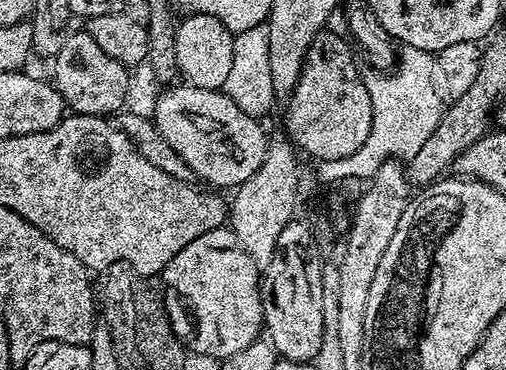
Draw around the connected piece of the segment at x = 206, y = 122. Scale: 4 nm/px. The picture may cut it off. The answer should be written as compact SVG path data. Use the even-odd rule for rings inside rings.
M175 83L164 88L161 93L163 94L155 101L155 113L153 112L157 131L161 131L165 143L169 143L169 147L173 147L173 151L177 151L177 155L181 155L185 163L189 163L192 174L196 178L200 177L198 178L200 182L211 187L219 187L215 185L237 187L245 183L245 179L249 179L249 175L253 175L257 167L261 167L267 154L269 137L263 134L260 122L241 111L236 103L233 103L233 99L227 97L224 92L211 92L188 83Z

